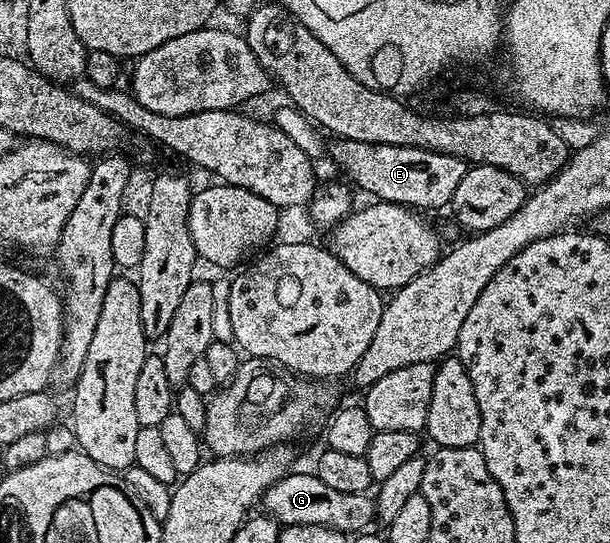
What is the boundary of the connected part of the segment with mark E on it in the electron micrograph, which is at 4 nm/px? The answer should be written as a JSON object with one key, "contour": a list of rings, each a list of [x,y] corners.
{"contour":[[[336,139],[331,143],[333,159],[348,172],[347,180],[356,189],[358,187],[362,192],[369,193],[369,198],[377,201],[407,205],[417,211],[451,206],[454,191],[458,191],[462,175],[466,175],[470,168],[468,162],[454,155],[442,155],[418,147],[371,145],[343,139]]]}

